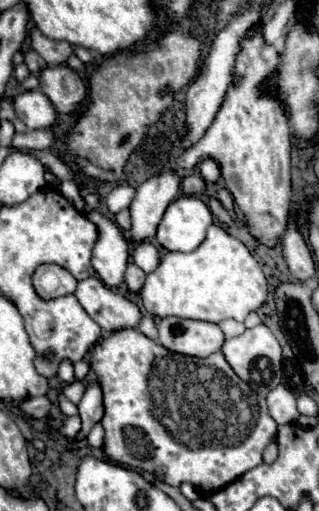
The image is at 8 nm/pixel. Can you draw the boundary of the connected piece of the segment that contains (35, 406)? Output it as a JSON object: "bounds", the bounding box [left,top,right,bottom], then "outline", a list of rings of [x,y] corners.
{"bounds":[20,396,50,418],"outline":[[[38,396],[38,398],[28,398],[20,404],[20,410],[30,416],[30,418],[44,418],[50,410],[50,400],[46,396]]]}

